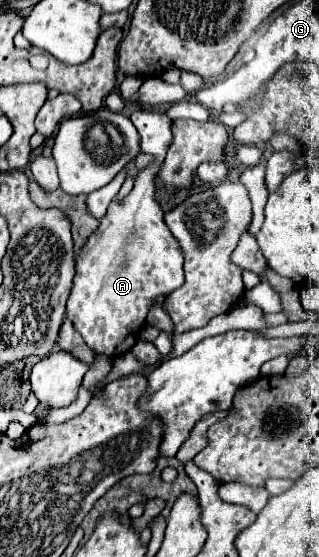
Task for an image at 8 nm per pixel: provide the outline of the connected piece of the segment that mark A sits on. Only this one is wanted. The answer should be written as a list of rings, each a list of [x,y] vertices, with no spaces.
[[[153,111],[133,113],[131,121],[141,135],[141,151],[147,155],[153,155],[153,161],[147,167],[143,167],[143,171],[137,173],[135,187],[125,199],[121,201],[113,199],[99,227],[89,235],[89,239],[81,247],[79,255],[75,257],[77,273],[75,273],[73,289],[67,301],[67,319],[71,319],[75,331],[83,337],[83,341],[95,353],[107,355],[107,357],[117,357],[127,353],[137,343],[137,337],[145,325],[145,317],[151,309],[151,303],[159,295],[169,295],[183,283],[183,253],[179,251],[175,237],[167,229],[163,221],[163,211],[155,199],[155,177],[171,145],[173,121],[165,113],[153,113]]]

